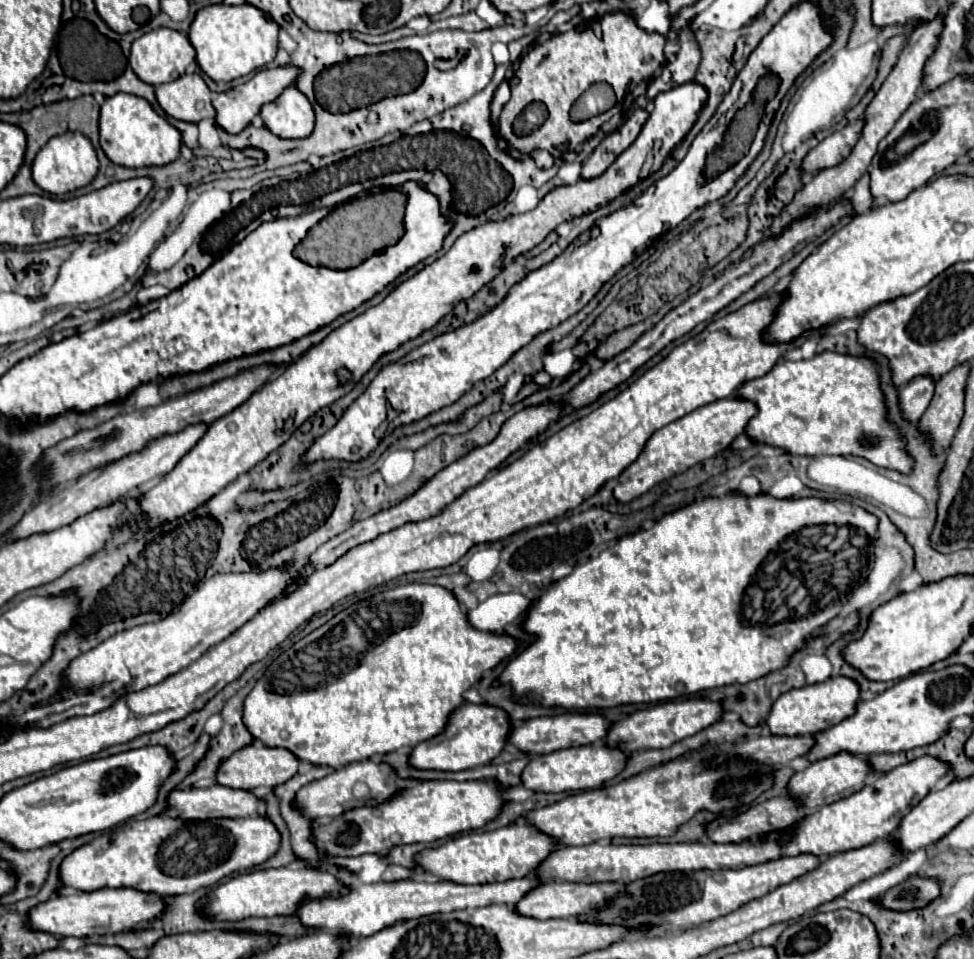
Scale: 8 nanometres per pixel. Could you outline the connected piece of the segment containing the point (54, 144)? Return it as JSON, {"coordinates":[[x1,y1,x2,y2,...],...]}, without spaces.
{"coordinates":[[65,132,61,136,53,136,35,156,33,160,33,180,39,188,43,188,49,194,67,194,73,192,77,188,87,186,99,168,99,160,97,154,89,142,87,136,83,136,81,132]]}

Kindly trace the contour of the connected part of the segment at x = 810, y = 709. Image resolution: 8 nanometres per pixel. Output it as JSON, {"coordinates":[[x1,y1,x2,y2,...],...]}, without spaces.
{"coordinates":[[829,678,819,684,803,686,797,690,789,690,781,694,775,704,771,706,771,712,765,720,767,728,775,736,807,736,807,734,817,734,817,730,825,730,825,726,833,726,833,722,841,722,845,714,853,714,855,706,859,700,859,686,845,678]]}

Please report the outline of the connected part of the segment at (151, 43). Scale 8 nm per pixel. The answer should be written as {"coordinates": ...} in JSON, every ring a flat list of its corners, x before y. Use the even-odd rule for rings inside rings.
{"coordinates":[[157,28,149,34,143,34,141,38,137,38,133,42,131,54,129,54,129,64,131,64,133,72,137,74,137,78,151,86,179,78,193,60,195,60,195,48,187,40,187,36,183,36,181,32,171,30,171,28]]}

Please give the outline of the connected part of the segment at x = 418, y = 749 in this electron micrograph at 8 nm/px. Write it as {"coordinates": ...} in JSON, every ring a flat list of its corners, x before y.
{"coordinates":[[461,704,455,708,449,718,447,726,441,734,433,736,417,744,409,754,409,766,417,770,445,770,445,772,459,772,489,764,507,744,509,736,509,720,501,708,485,706,485,704]]}

